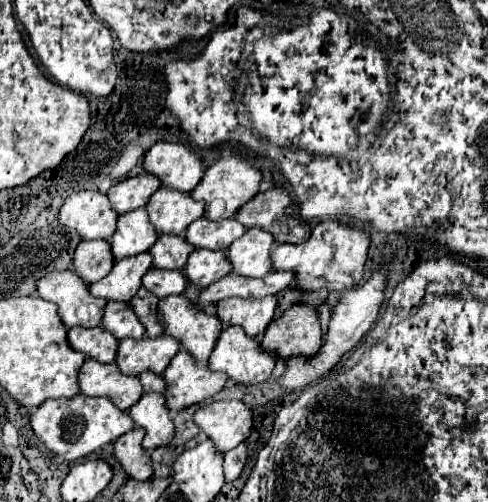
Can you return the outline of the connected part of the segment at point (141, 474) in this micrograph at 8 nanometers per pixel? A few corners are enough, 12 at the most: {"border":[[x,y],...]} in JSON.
{"border":[[145,429],[115,441],[115,455],[127,475],[153,475],[151,457],[141,447]]}

